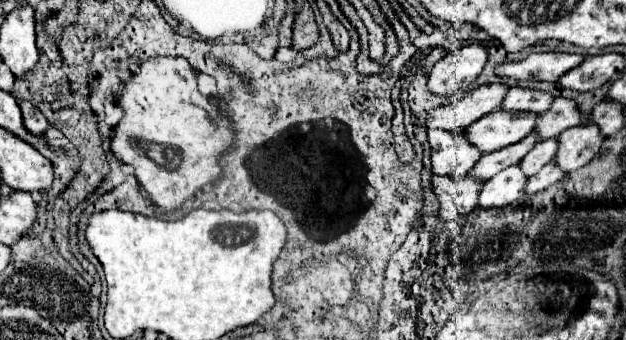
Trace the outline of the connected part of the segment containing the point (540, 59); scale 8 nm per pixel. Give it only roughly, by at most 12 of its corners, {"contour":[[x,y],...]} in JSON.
{"contour":[[530,54],[498,64],[500,78],[556,82],[584,56]]}

